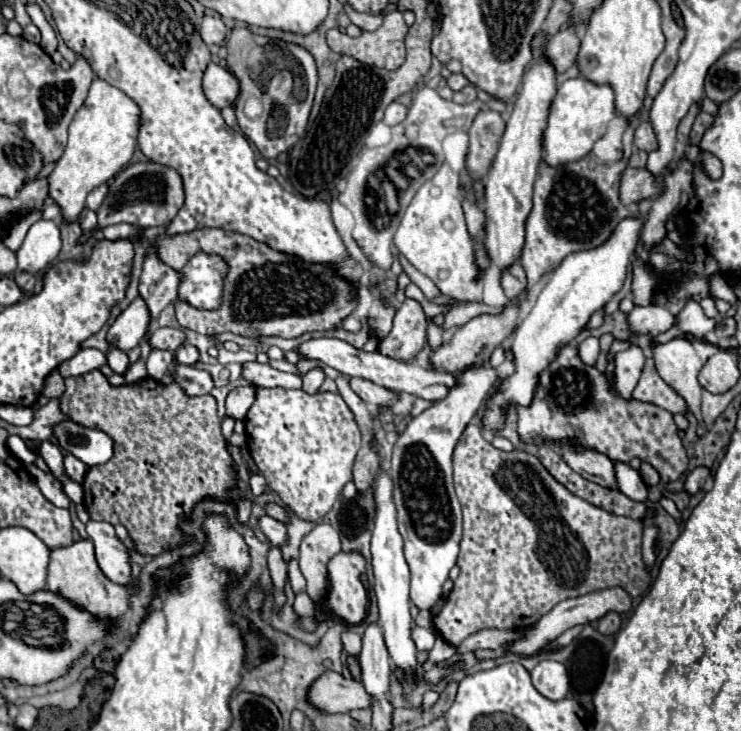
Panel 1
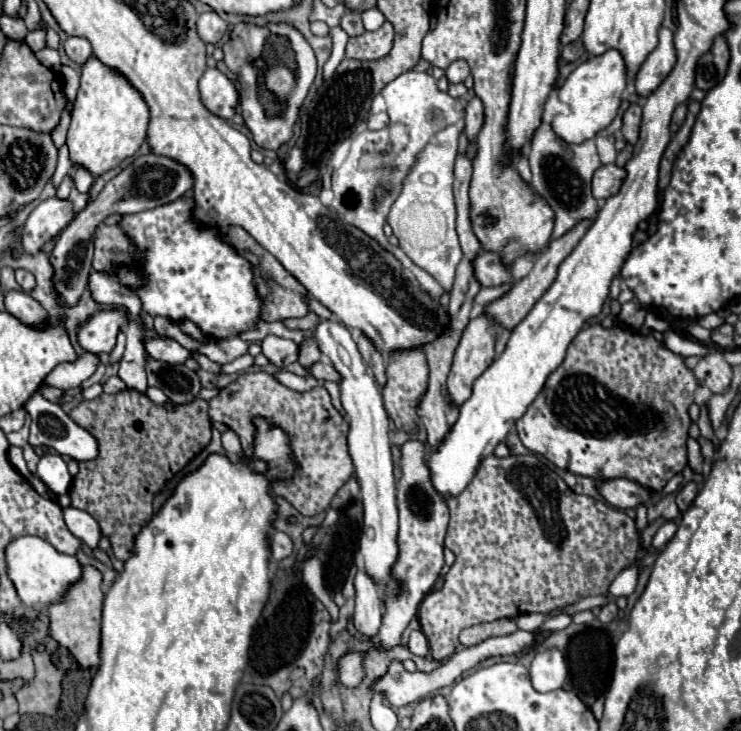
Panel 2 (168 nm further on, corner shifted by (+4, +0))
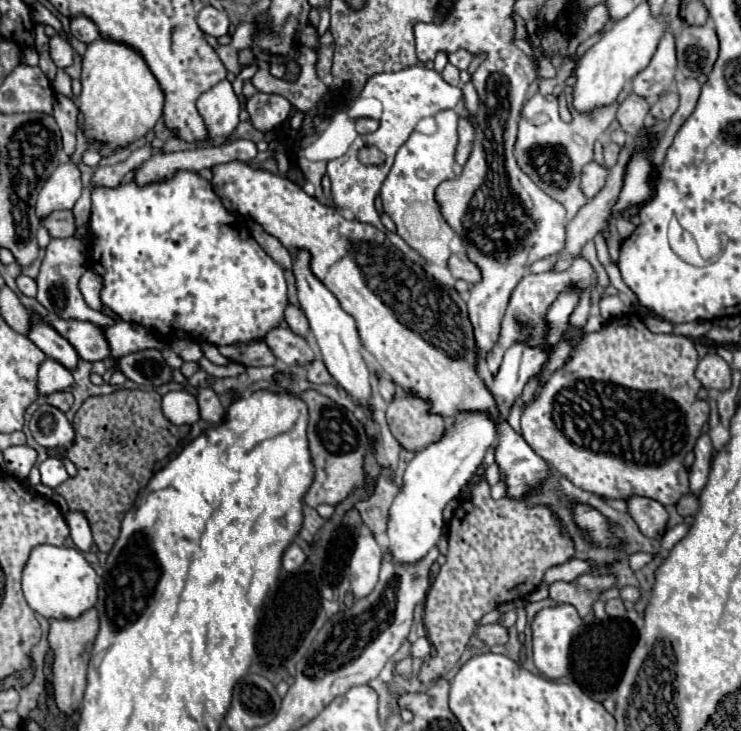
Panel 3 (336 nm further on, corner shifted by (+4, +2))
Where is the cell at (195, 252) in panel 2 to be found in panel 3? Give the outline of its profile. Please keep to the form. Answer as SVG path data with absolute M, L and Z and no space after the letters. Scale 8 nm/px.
M177 171L173 179L147 185L137 185L135 181L115 187L95 185L91 189L89 231L93 243L87 251L87 267L103 279L101 303L123 321L157 331L153 335L165 345L177 339L207 341L217 347L249 343L263 339L269 329L283 321L287 285L281 265L253 239L249 227L243 225L243 217L223 207L211 181L195 171Z

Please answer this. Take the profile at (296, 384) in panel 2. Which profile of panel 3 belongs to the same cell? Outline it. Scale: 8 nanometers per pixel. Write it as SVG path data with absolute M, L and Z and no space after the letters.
M319 351L315 353L313 363L307 367L307 379L309 379L311 383L333 383L333 385L335 385L335 381L333 381L333 377L329 375L329 371L327 371L327 367L325 367Z

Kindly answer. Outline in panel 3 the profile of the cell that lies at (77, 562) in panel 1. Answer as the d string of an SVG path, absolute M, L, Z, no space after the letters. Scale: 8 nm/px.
M89 609L87 613L83 613L79 619L51 619L51 629L49 629L49 645L55 653L55 663L53 663L53 695L55 695L55 703L61 709L61 713L71 715L73 711L79 709L81 699L83 699L83 691L85 691L85 673L87 673L87 663L89 663L89 655L93 649L93 641L97 637L99 631L99 619L97 619L97 611Z

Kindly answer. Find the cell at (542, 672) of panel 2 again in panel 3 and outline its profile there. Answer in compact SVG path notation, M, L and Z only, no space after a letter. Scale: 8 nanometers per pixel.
M557 603L555 607L545 607L535 613L531 621L533 629L533 661L535 667L549 679L561 679L569 671L569 647L573 635L583 625L577 609L571 603Z

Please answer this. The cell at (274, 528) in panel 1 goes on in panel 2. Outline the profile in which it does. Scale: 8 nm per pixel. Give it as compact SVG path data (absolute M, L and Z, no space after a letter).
M275 531L271 535L271 553L273 553L273 557L277 561L281 561L281 559L289 557L291 551L293 551L293 543L291 543L289 535L283 533L283 531Z

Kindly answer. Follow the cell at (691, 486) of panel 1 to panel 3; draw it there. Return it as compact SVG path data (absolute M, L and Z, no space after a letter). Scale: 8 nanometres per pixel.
M691 493L685 495L685 497L681 497L681 501L677 503L677 513L681 517L693 517L697 513L697 509L699 509L699 501Z

